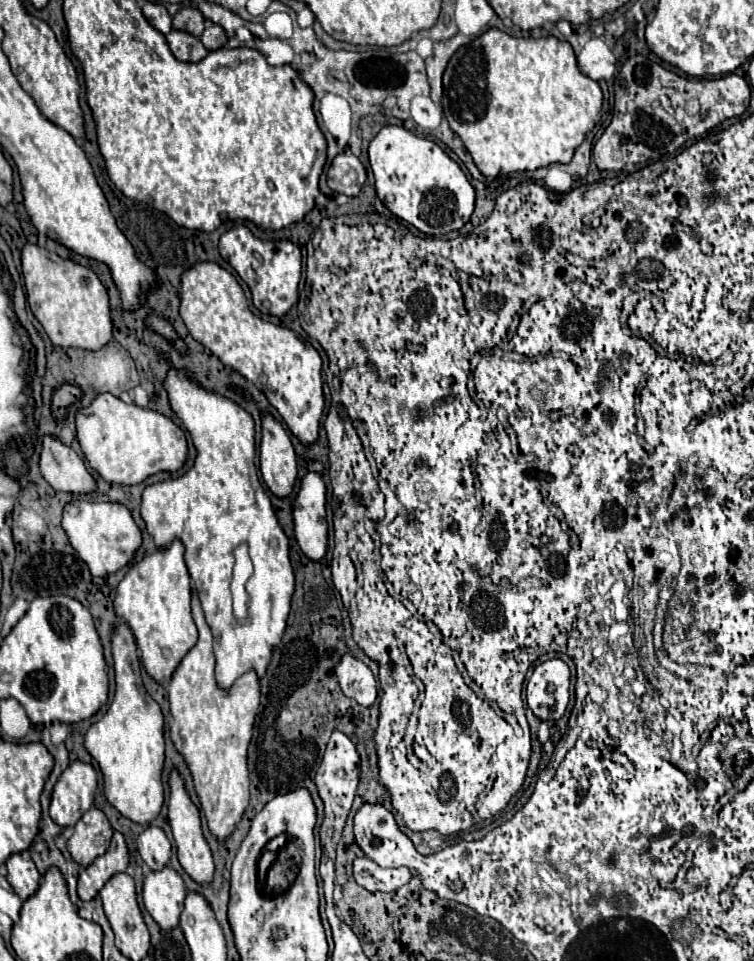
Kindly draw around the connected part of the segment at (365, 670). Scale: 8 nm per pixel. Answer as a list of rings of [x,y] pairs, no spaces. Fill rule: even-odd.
[[[345,655],[335,669],[339,685],[343,693],[355,699],[361,707],[371,707],[377,699],[377,681],[371,669],[355,659],[353,655]]]

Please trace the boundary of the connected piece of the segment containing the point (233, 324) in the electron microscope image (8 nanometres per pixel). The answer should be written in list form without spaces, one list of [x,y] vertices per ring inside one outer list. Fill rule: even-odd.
[[[197,261],[197,265],[191,265],[181,275],[179,299],[179,313],[191,337],[211,349],[223,365],[233,367],[255,383],[301,443],[313,443],[325,407],[321,357],[317,349],[291,329],[255,317],[247,307],[237,279],[213,261]]]

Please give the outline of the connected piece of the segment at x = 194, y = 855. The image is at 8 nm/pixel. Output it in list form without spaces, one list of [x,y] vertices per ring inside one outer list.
[[[177,771],[171,773],[171,799],[169,799],[169,823],[173,827],[173,837],[175,837],[175,845],[177,845],[177,855],[179,855],[179,863],[181,867],[187,871],[187,875],[199,883],[199,885],[207,885],[213,881],[213,857],[211,857],[211,849],[207,845],[207,841],[203,839],[201,833],[201,821],[199,821],[199,809],[191,803],[183,781],[179,777]]]

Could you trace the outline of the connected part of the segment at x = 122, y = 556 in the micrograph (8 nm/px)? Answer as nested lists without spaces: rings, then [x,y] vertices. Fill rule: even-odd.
[[[71,501],[63,511],[63,529],[77,551],[79,559],[87,563],[93,577],[105,577],[123,569],[141,547],[141,531],[135,525],[129,509],[119,503],[89,503]]]

